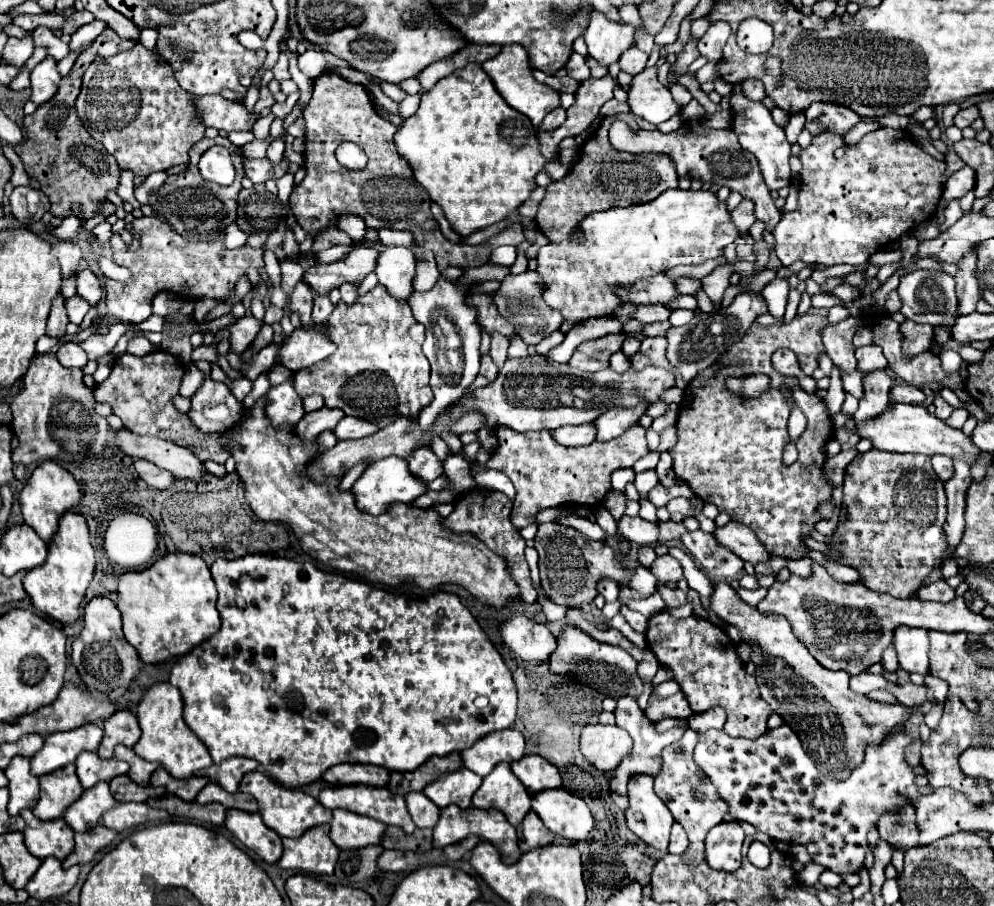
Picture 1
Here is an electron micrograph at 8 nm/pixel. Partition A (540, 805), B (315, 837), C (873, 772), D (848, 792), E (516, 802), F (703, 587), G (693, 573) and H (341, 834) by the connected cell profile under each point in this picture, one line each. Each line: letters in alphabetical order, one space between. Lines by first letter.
A
B
C D
E
F G
H

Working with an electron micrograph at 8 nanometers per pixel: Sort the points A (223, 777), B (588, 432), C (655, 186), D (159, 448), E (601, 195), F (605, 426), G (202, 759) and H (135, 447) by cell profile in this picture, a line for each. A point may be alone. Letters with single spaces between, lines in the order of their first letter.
A
B
C E
D H
F
G

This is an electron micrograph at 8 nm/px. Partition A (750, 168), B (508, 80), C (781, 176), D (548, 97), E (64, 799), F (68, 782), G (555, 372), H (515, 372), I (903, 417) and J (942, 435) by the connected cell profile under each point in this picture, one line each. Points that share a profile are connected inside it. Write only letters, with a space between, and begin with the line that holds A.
A
B D
C
E F
G H
I J

